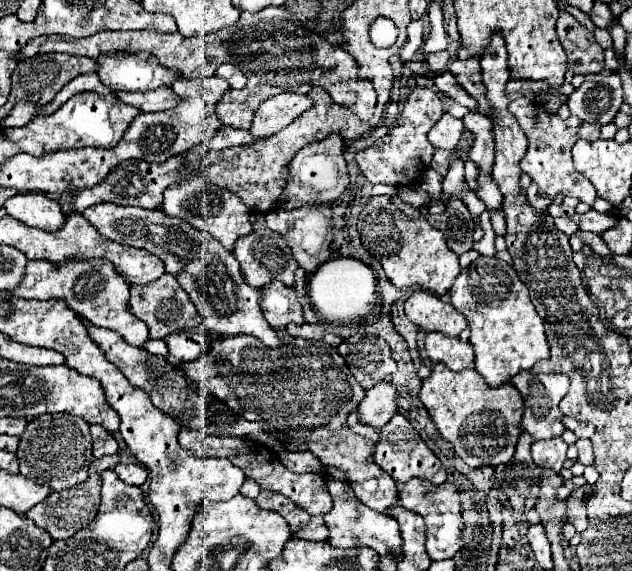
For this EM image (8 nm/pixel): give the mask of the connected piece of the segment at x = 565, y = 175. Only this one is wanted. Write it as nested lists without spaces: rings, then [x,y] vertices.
[[[523,96],[513,100],[509,104],[509,110],[515,114],[523,132],[529,138],[529,150],[527,150],[525,158],[521,160],[521,170],[525,174],[529,174],[533,182],[537,182],[539,194],[547,196],[547,198],[555,198],[559,194],[575,196],[581,202],[593,206],[593,202],[597,198],[597,192],[595,192],[593,184],[589,180],[585,180],[585,176],[581,172],[575,170],[573,160],[571,160],[571,148],[581,138],[583,140],[597,140],[599,132],[601,132],[601,126],[577,120],[575,116],[569,116],[567,120],[561,120],[557,114],[545,112],[545,108],[541,104],[531,102]]]

